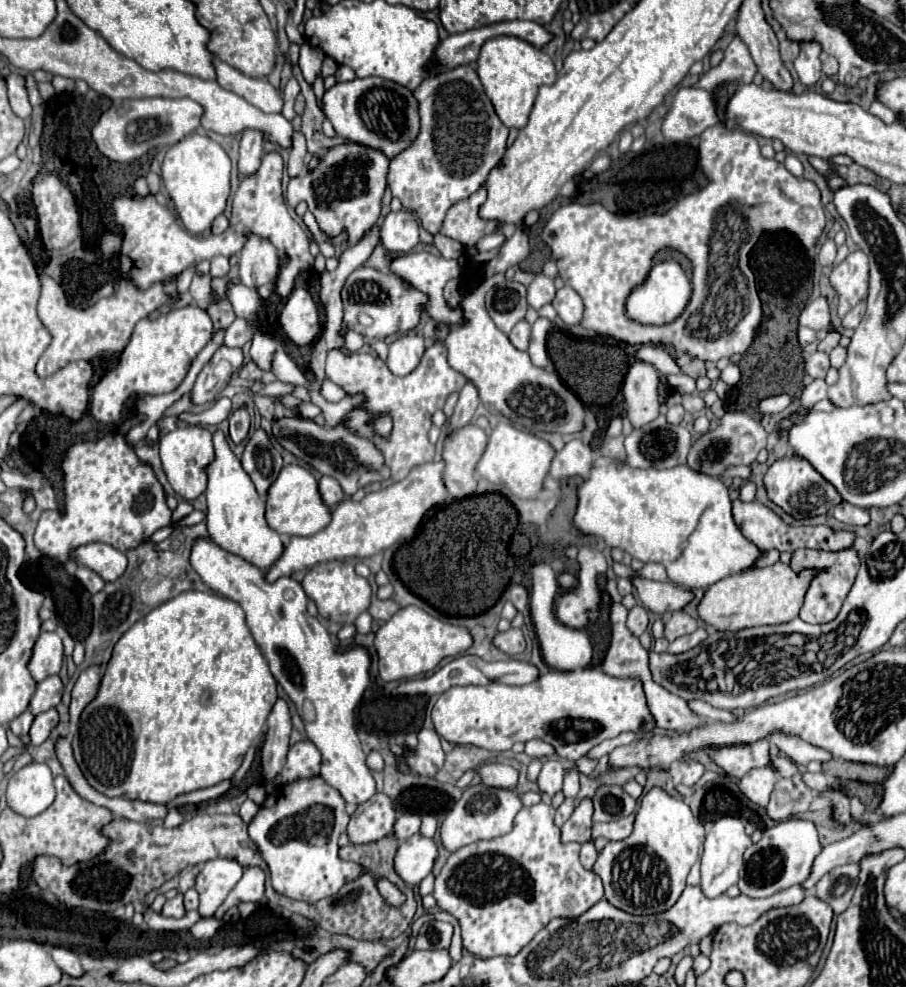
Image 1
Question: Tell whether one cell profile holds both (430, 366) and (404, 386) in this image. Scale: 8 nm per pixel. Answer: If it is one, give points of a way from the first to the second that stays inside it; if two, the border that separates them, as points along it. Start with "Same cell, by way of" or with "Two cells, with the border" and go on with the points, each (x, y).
Same cell, by way of (420, 374)

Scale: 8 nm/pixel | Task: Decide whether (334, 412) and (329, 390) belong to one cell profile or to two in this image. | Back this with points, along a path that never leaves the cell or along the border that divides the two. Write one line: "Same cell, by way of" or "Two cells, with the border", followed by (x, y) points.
Two cells, with the border (319, 385), (320, 394), (327, 401), (330, 402), (341, 401), (341, 399), (344, 399), (348, 394)

